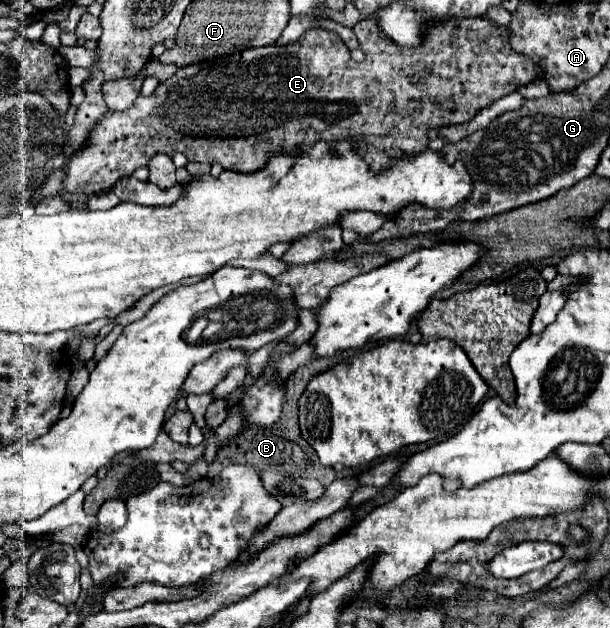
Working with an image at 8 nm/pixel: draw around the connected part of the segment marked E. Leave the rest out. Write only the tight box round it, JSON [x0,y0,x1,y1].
[36,16,540,200]

